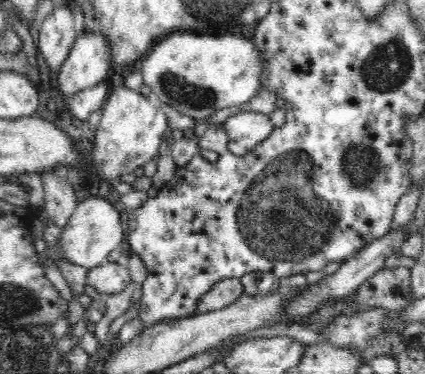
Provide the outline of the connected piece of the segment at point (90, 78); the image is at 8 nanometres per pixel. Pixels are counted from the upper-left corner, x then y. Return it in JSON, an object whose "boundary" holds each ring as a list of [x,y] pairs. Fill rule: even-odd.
{"boundary":[[[79,33],[57,73],[63,98],[99,85],[111,71],[112,48],[105,33]]]}

